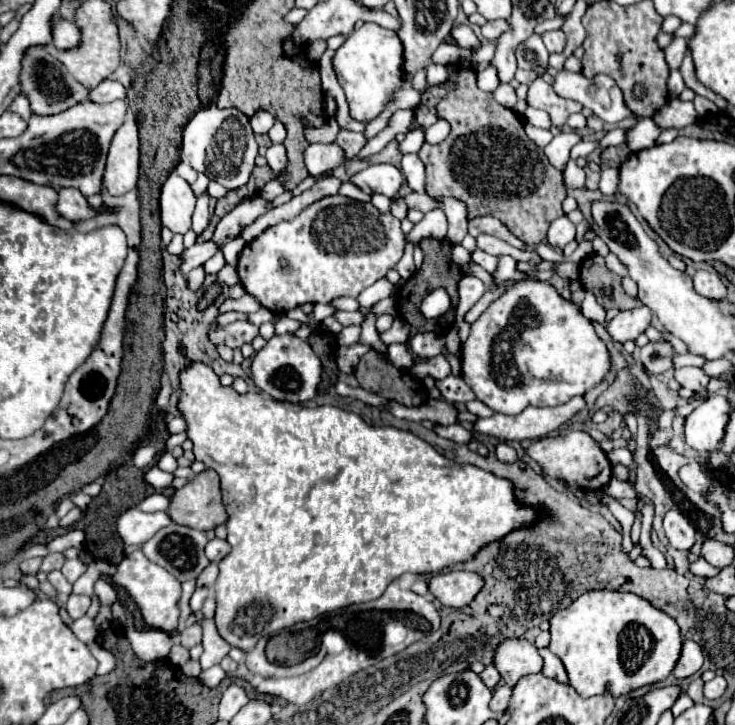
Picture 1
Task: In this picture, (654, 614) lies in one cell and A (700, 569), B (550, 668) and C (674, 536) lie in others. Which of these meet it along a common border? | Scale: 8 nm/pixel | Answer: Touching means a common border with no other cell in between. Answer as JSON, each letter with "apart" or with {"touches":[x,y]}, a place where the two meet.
{"A":"apart","B":{"touches":[562,663]},"C":"apart"}

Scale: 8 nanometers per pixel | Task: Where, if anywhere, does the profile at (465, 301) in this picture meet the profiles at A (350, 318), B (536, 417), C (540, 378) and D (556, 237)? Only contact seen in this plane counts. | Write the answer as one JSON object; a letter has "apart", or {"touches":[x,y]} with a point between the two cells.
{"A":"apart","B":"apart","C":{"touches":[468,333]},"D":"apart"}

